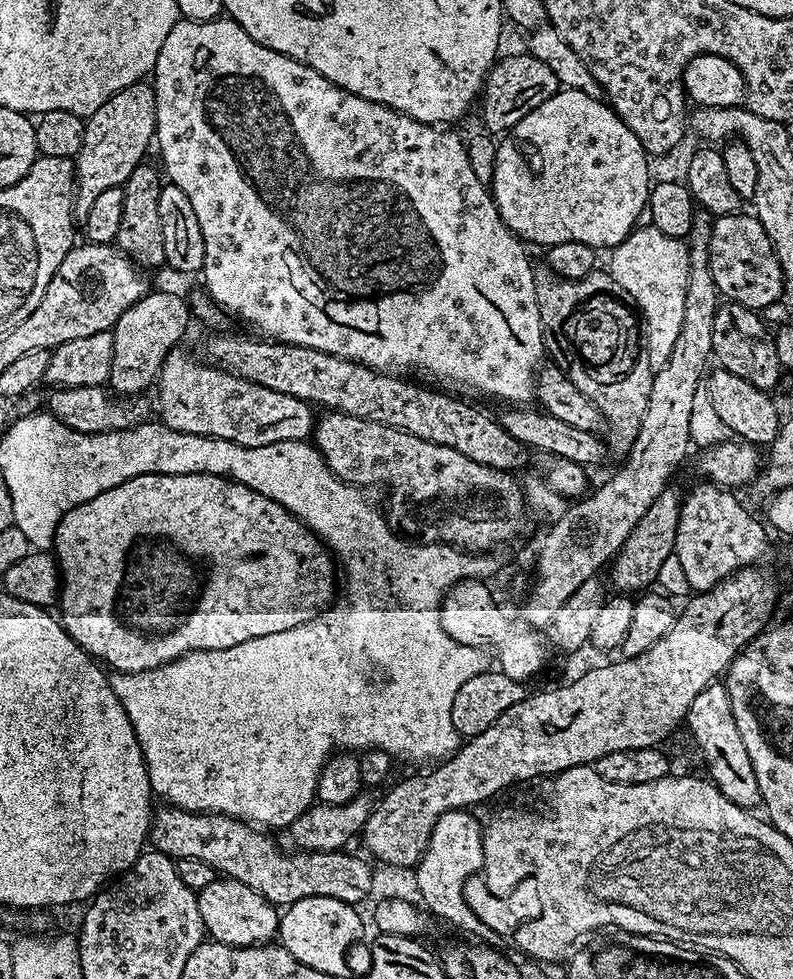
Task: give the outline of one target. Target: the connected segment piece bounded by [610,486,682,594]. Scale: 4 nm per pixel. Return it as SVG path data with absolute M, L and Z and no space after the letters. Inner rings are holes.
M669 486L658 494L658 498L651 502L646 514L638 519L638 524L634 526L625 544L616 553L611 561L612 584L617 593L620 594L640 594L651 589L657 583L658 570L662 567L662 562L670 558L676 551L676 535L678 526L676 519L680 516L681 497L676 497L675 487Z

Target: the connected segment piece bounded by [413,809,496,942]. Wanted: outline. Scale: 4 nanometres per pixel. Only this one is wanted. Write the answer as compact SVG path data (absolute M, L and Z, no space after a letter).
M460 809L447 811L438 818L413 875L419 901L433 917L445 919L450 925L490 942L496 935L470 910L462 894L467 876L479 873L484 866L483 825L472 814L469 809Z

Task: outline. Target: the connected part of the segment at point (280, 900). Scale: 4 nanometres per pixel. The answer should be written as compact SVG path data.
M171 806L160 807L155 809L150 829L150 844L155 851L164 852L175 861L182 858L198 858L198 862L206 862L206 866L210 866L221 877L237 880L250 886L250 890L262 894L271 904L287 906L302 898L338 898L338 902L356 906L359 905L359 900L367 898L368 891L372 888L371 866L373 867L373 865L363 855L361 855L362 857L351 856L351 851L348 850L283 852L268 837L271 835L265 834L259 827L246 824L242 820L235 820L233 816L222 816L219 812L187 812Z

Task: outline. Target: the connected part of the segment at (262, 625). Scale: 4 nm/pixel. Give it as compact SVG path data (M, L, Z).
M199 470L185 471L182 476L146 474L130 478L130 482L122 482L122 486L114 486L114 490L106 490L106 494L98 494L98 498L70 510L56 527L54 555L60 566L60 625L68 631L70 638L74 638L83 652L87 652L113 673L154 670L177 660L179 656L185 656L187 652L222 650L238 646L250 638L262 638L266 634L278 634L282 630L302 626L333 603L334 593L338 588L338 572L334 567L332 553L328 551L324 541L315 532L311 532L297 516L291 516L278 502L246 486L235 484L224 476L202 474Z

